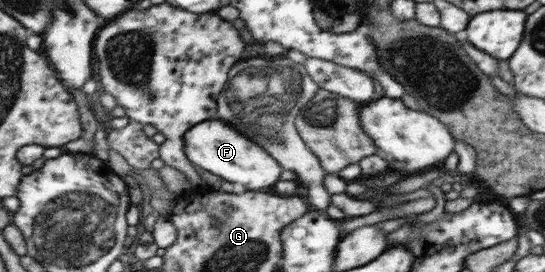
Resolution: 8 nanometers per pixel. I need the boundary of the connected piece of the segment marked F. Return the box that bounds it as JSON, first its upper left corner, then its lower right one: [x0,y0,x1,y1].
[184,120,280,191]

